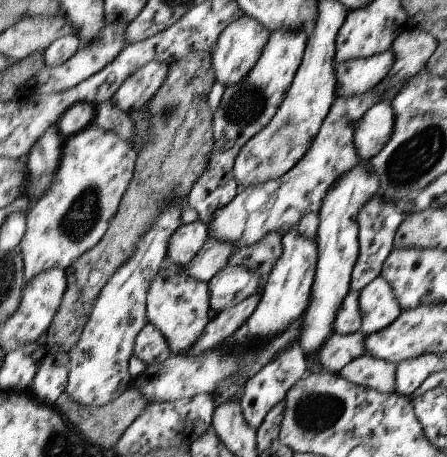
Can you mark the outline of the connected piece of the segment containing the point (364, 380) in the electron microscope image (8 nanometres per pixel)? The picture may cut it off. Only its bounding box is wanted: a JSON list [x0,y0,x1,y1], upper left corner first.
[338,353,396,393]

